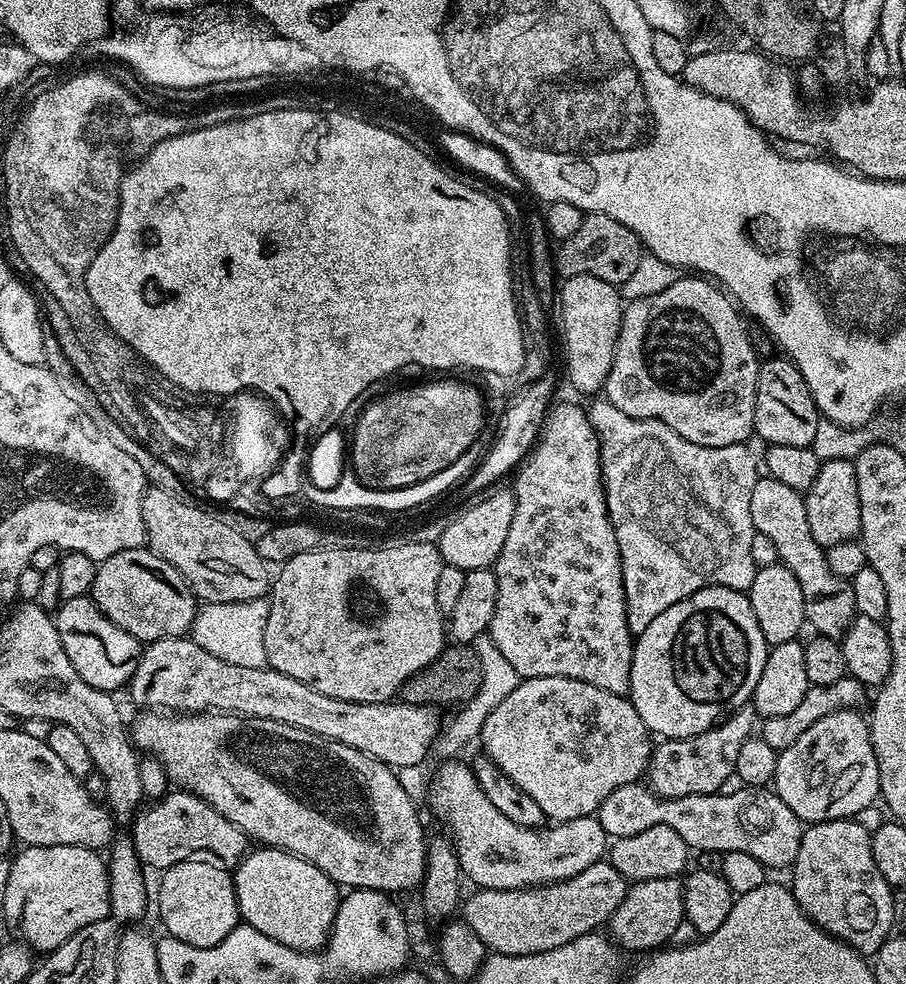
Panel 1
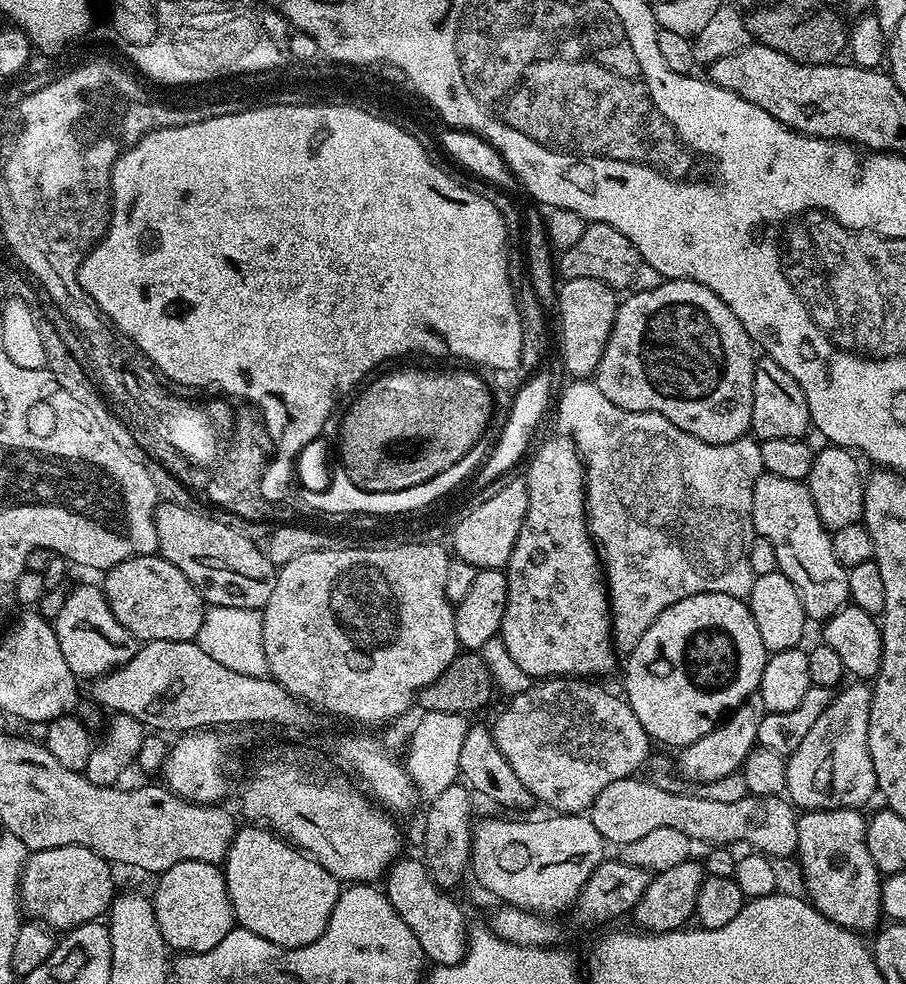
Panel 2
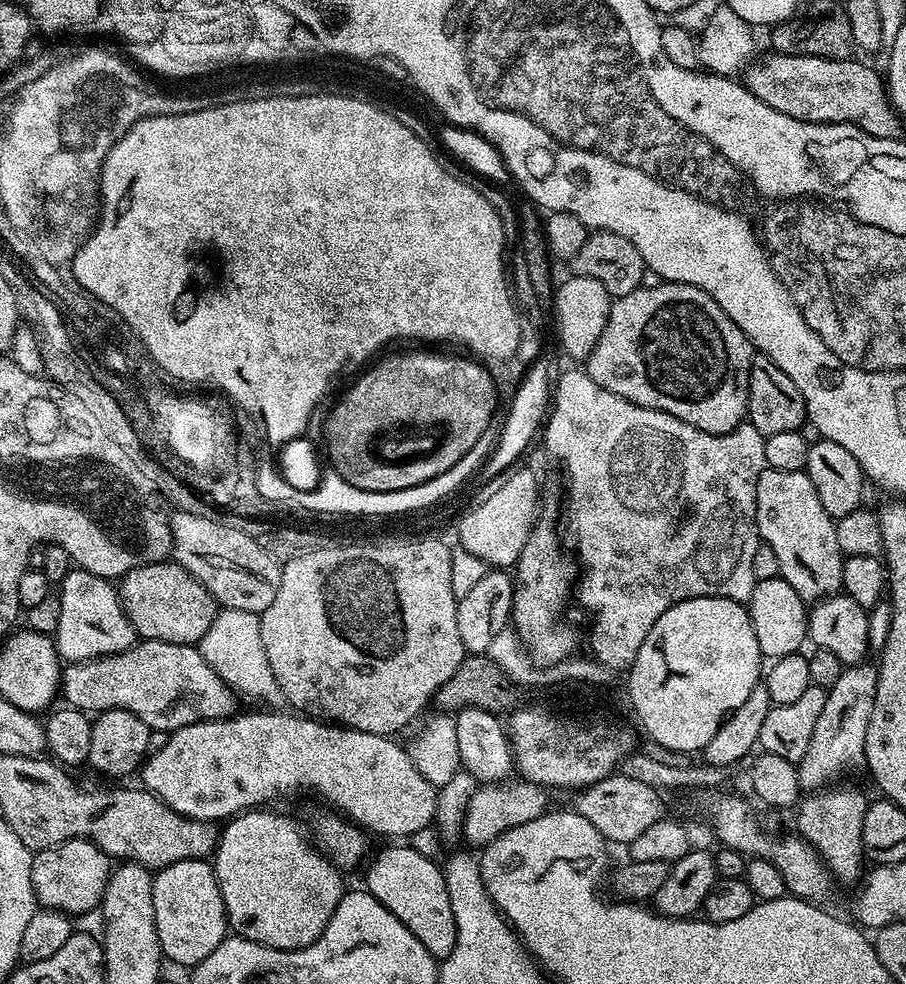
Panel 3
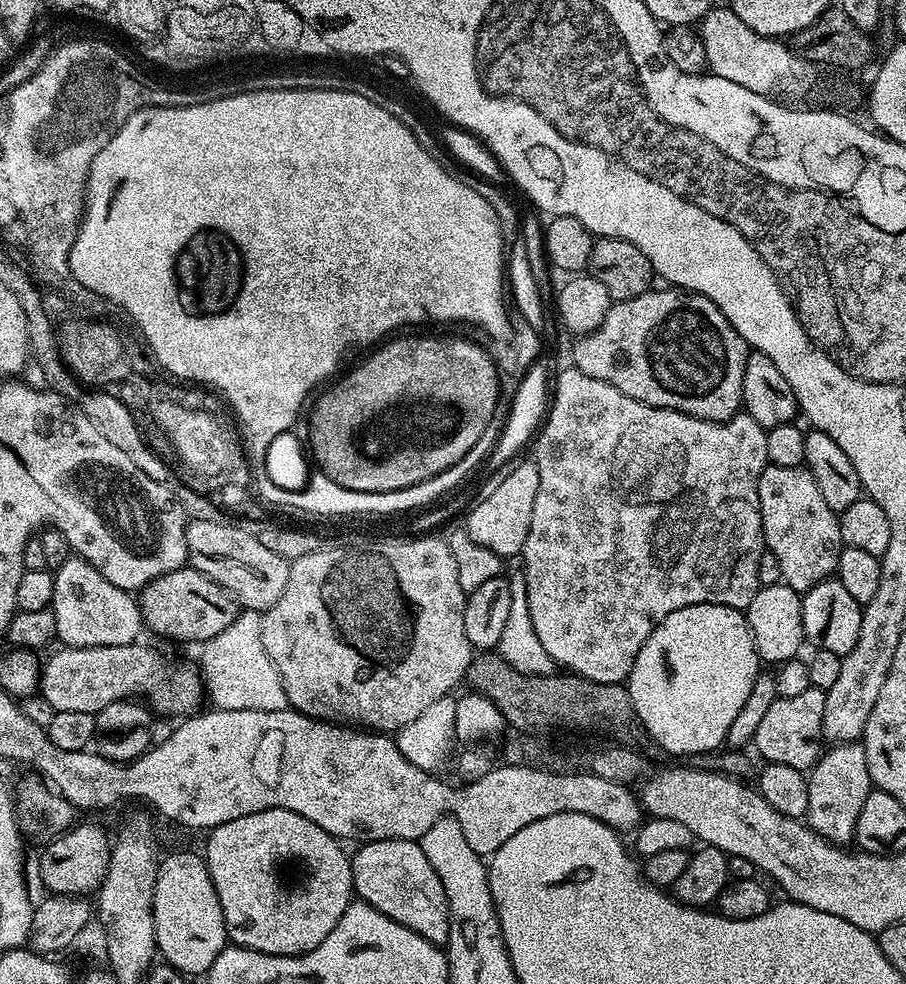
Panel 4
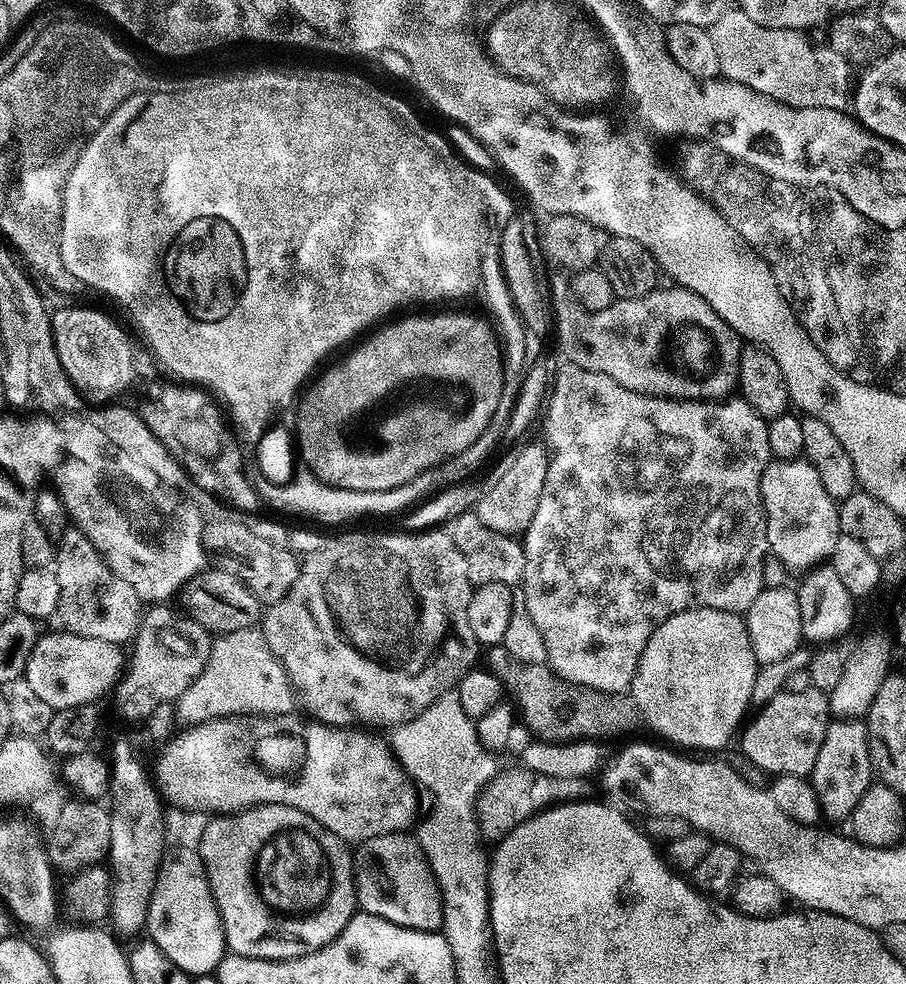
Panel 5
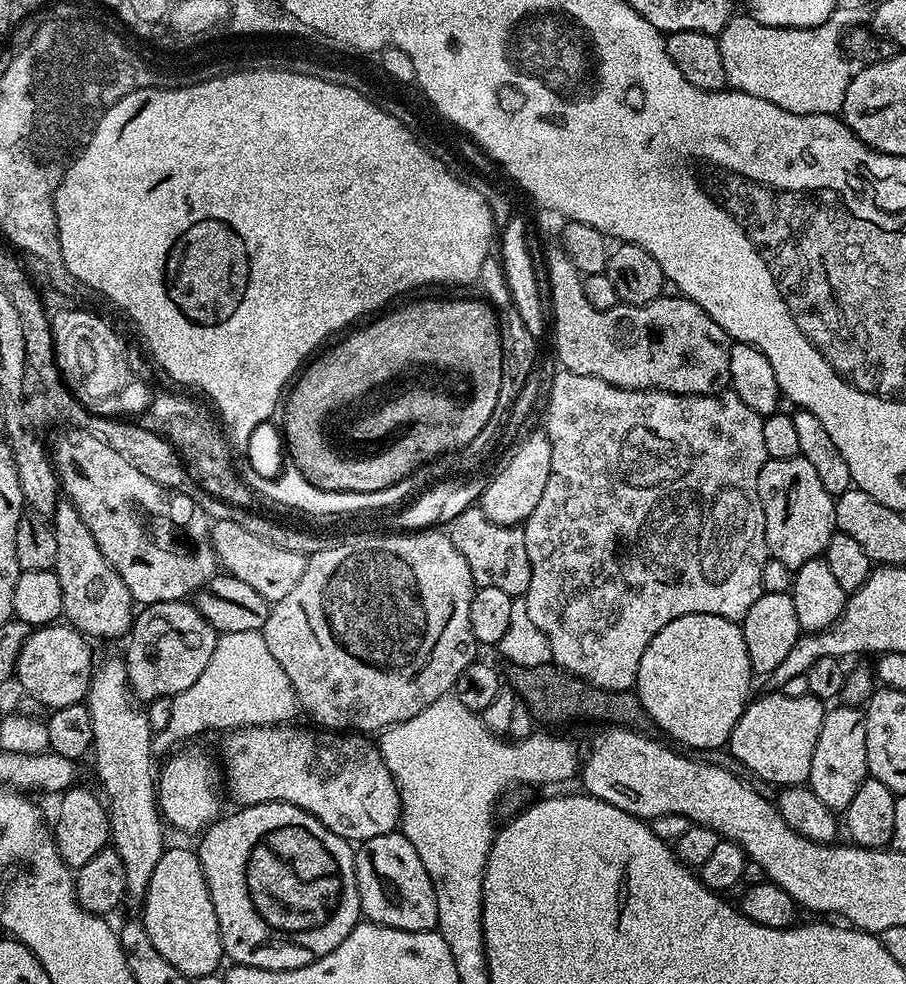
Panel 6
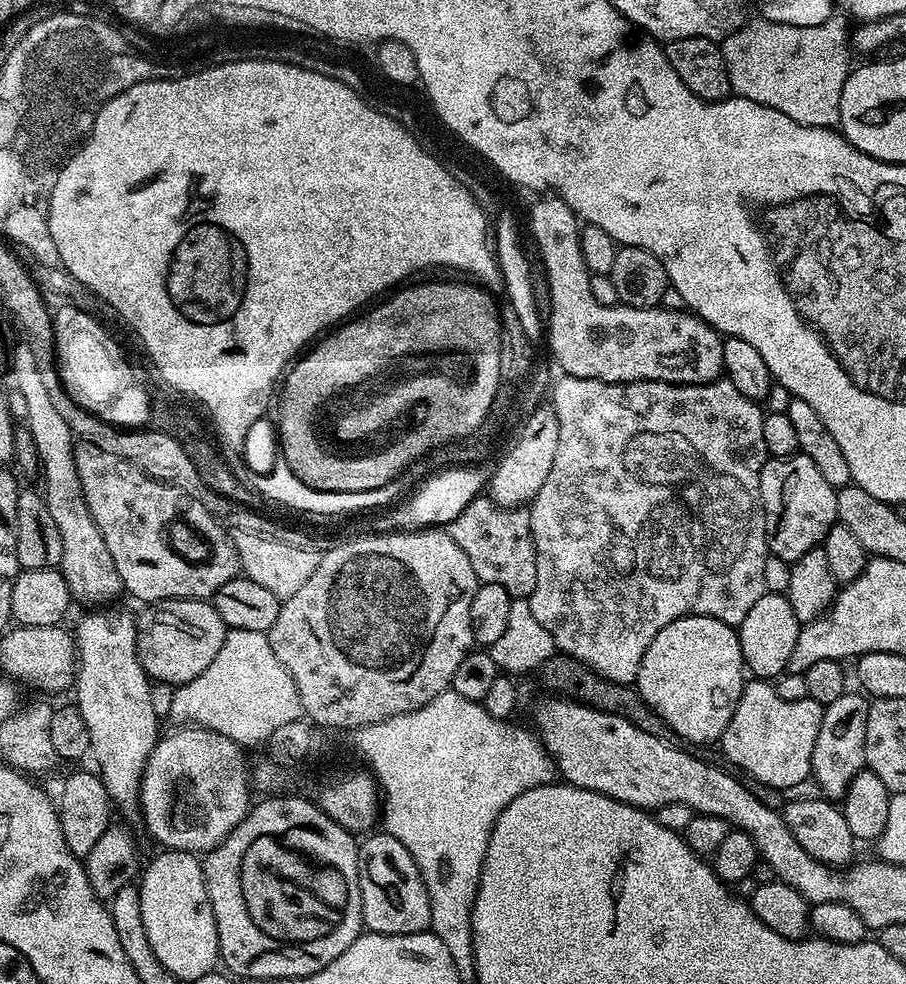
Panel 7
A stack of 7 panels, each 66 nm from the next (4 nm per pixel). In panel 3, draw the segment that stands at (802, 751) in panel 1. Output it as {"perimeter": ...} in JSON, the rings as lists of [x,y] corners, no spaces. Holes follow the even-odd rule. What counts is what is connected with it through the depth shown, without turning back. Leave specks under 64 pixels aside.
{"perimeter":[[[861,662],[845,667],[844,673],[838,678],[838,682],[834,682],[834,686],[828,689],[828,697],[826,698],[826,706],[822,706],[822,714],[818,718],[818,722],[814,725],[814,734],[808,740],[808,749],[798,765],[798,778],[800,779],[800,787],[804,790],[823,790],[833,783],[832,776],[836,776],[839,772],[848,772],[851,768],[861,767],[864,764],[864,743],[866,742],[866,726],[870,722],[870,714],[874,714],[874,694],[876,693],[876,683],[880,677],[877,665],[875,663]]]}

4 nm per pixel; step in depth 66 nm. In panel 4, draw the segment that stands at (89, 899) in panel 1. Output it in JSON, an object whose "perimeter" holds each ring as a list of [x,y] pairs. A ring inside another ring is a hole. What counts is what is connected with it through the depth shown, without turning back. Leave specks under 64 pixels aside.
{"perimeter":[[[77,822],[56,839],[47,841],[45,848],[48,849],[40,856],[40,880],[48,887],[49,893],[57,896],[87,897],[99,889],[110,866],[112,844],[110,836],[98,825]]]}

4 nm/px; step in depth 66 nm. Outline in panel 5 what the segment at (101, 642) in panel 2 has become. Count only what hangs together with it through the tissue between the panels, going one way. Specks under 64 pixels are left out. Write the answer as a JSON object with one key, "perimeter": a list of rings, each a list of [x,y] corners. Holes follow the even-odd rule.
{"perimeter":[[[74,526],[64,529],[64,537],[54,552],[54,571],[58,578],[56,616],[63,627],[82,638],[98,638],[124,646],[140,628],[142,602],[126,582],[113,575],[94,546]]]}

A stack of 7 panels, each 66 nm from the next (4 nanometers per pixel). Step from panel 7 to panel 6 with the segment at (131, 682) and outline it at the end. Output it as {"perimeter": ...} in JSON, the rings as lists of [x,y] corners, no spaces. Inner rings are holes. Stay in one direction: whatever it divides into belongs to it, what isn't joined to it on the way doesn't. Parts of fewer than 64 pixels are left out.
{"perimeter":[[[123,659],[108,661],[95,671],[88,688],[86,703],[90,722],[94,726],[92,746],[96,756],[96,770],[104,787],[110,825],[110,844],[122,858],[126,870],[125,889],[129,897],[143,897],[148,891],[150,874],[162,858],[165,821],[157,805],[157,777],[152,774],[152,737],[147,711],[136,709],[132,689],[128,687],[128,672]]]}

